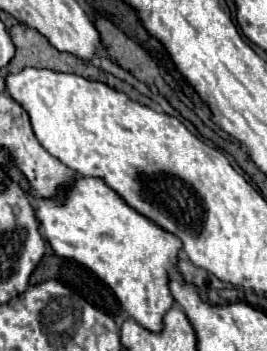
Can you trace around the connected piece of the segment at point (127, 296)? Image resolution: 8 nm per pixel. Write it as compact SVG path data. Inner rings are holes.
M80 176L66 192L64 202L38 200L36 216L42 222L42 236L58 256L94 268L94 272L118 292L122 308L126 308L142 328L150 332L160 332L164 328L164 314L174 304L168 284L172 276L176 276L178 254L182 250L182 242L174 234L164 232L130 208L100 178Z

